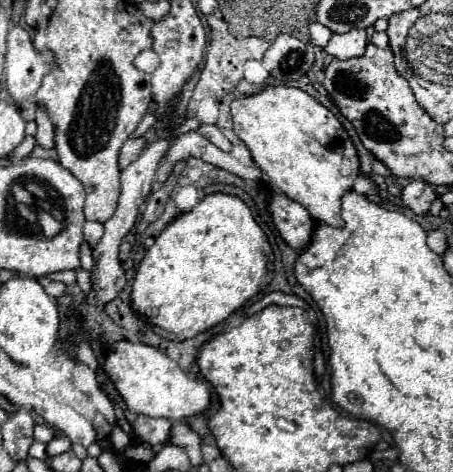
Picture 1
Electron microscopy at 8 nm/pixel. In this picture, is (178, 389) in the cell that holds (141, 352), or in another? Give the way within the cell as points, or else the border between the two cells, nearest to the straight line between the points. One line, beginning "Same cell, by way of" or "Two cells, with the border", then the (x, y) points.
Same cell, by way of (162, 369), (163, 376)

